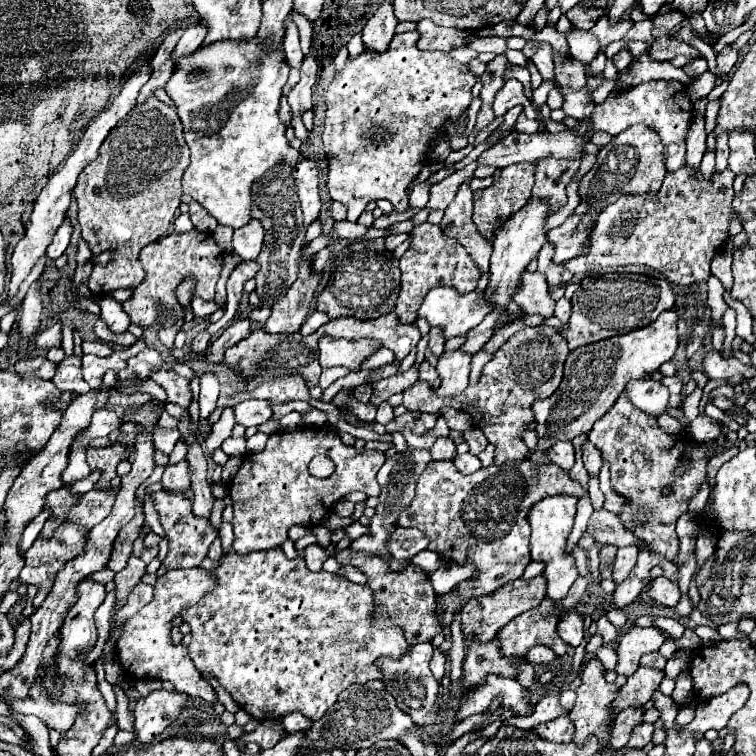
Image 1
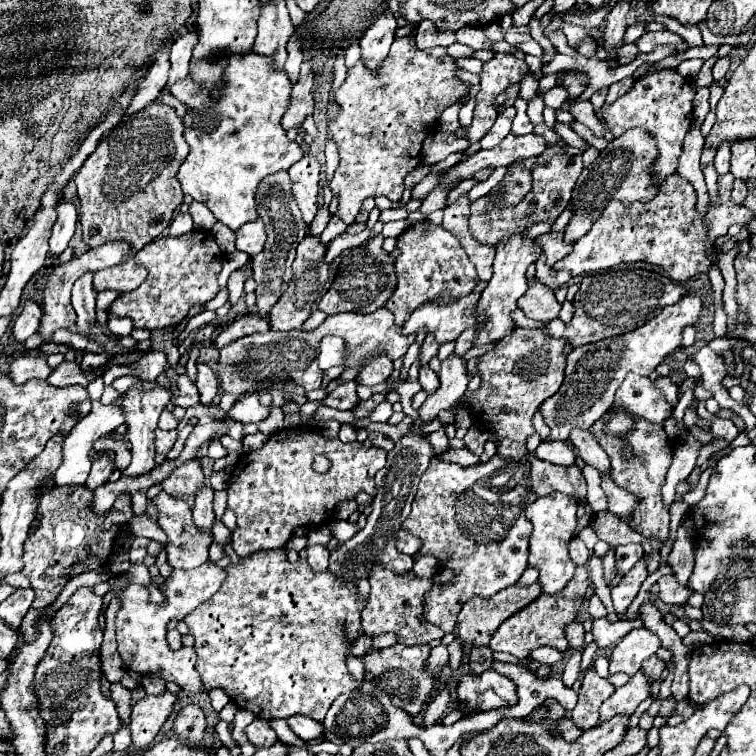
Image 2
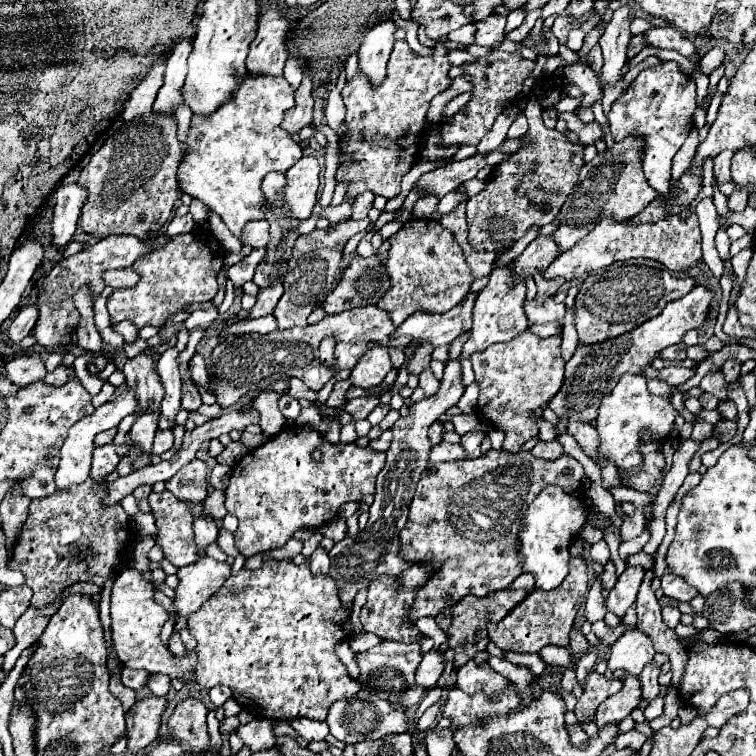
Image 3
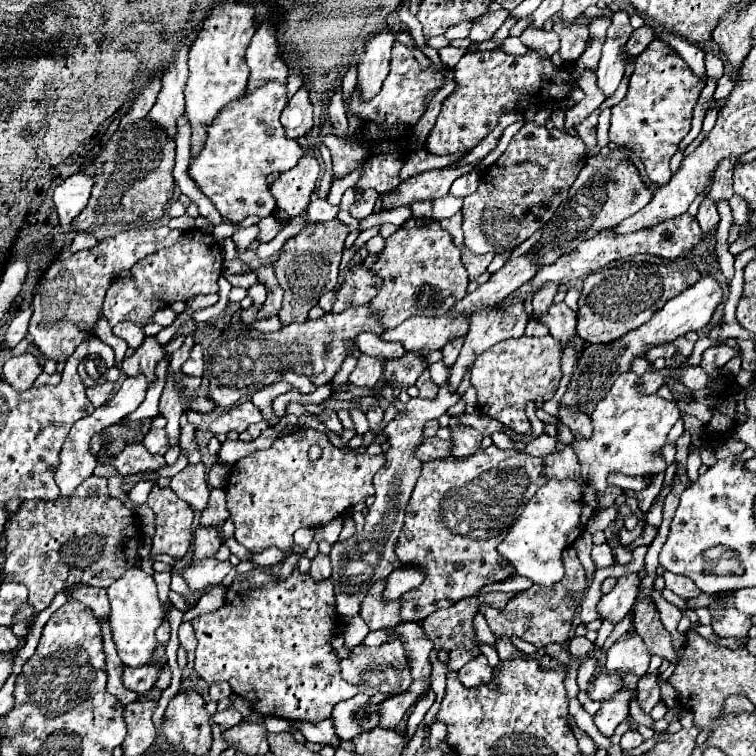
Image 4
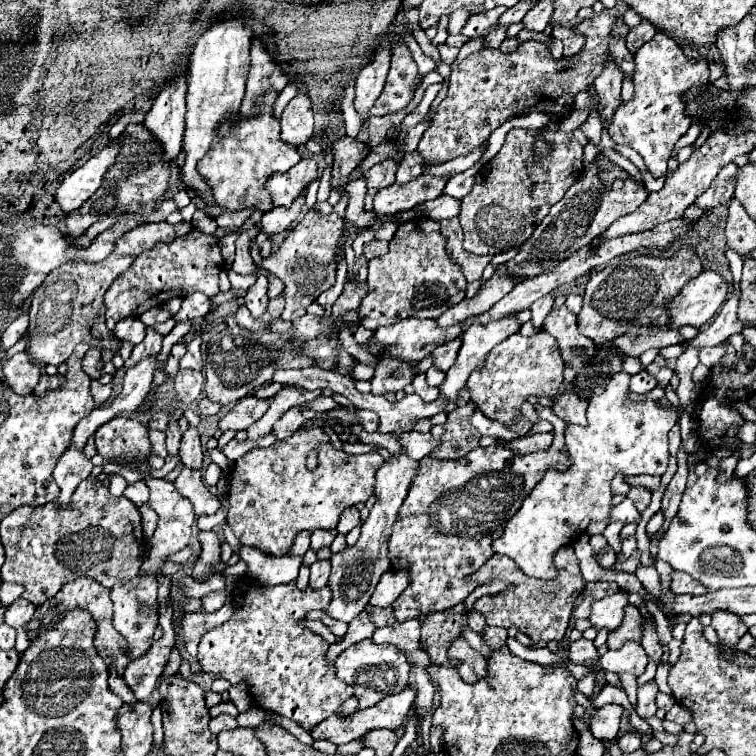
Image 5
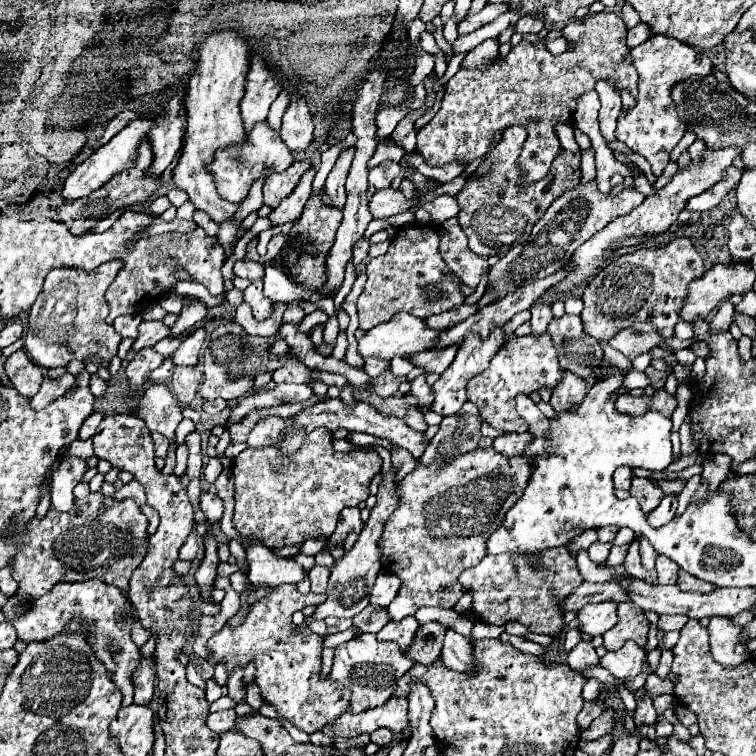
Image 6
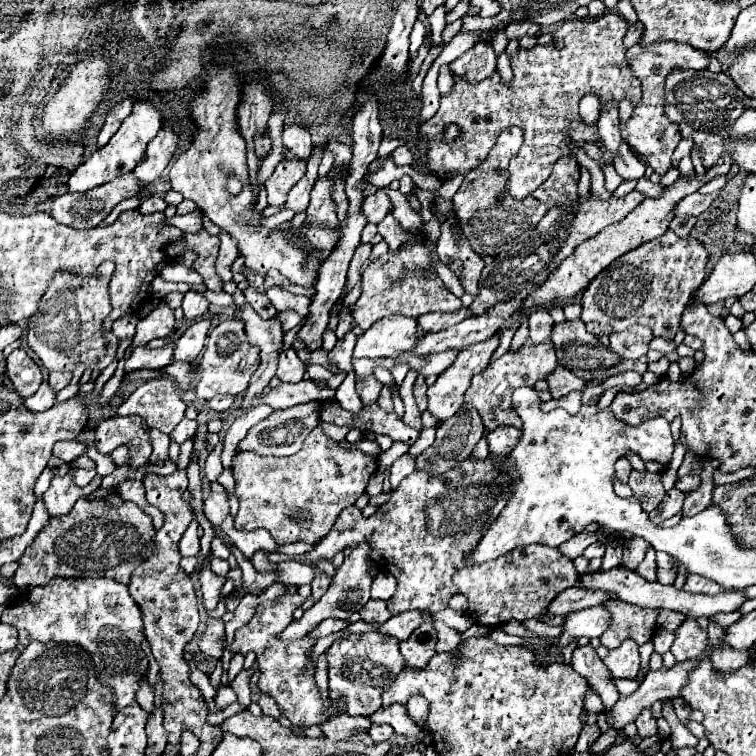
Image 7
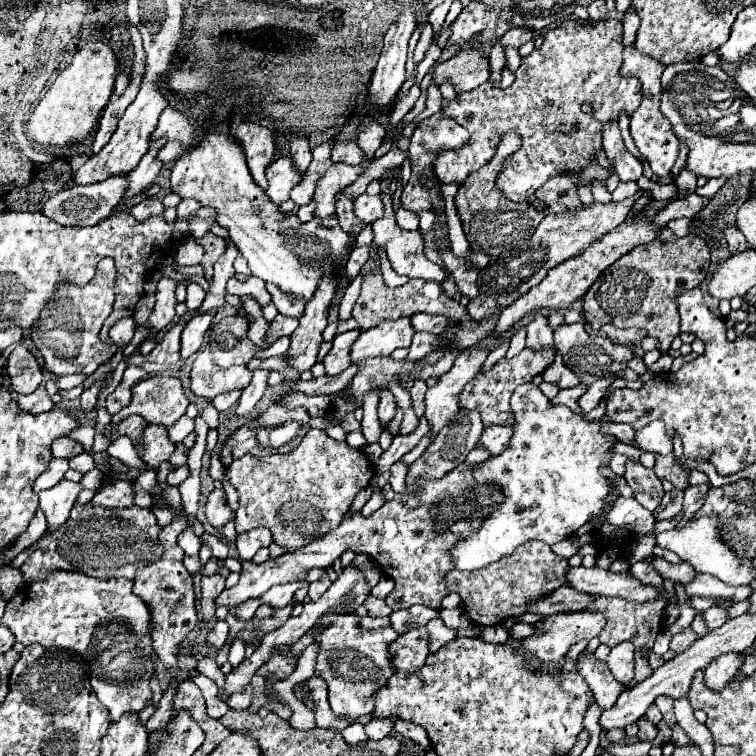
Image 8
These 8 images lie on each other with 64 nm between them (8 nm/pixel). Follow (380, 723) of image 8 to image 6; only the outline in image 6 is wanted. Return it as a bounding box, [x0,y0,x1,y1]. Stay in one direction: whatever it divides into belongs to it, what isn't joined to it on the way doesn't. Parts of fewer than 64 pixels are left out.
[370,728,394,748]

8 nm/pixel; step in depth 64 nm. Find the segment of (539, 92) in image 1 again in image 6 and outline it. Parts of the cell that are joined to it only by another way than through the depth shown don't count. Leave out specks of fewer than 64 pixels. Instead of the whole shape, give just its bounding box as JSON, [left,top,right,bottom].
[456,126,580,256]

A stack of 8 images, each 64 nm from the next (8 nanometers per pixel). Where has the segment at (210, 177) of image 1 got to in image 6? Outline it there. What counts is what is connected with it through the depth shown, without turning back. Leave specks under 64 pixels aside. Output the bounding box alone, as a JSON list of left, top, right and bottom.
[208,122,294,282]

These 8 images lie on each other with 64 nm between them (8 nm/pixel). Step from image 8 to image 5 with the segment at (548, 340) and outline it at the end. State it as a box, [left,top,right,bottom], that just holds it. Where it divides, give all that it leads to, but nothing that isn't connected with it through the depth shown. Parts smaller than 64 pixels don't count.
[532,294,554,328]

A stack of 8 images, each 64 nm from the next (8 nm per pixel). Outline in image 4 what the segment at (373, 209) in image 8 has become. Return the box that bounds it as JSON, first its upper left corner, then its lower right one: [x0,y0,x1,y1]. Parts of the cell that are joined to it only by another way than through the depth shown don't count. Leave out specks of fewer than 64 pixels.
[382,166,474,210]

